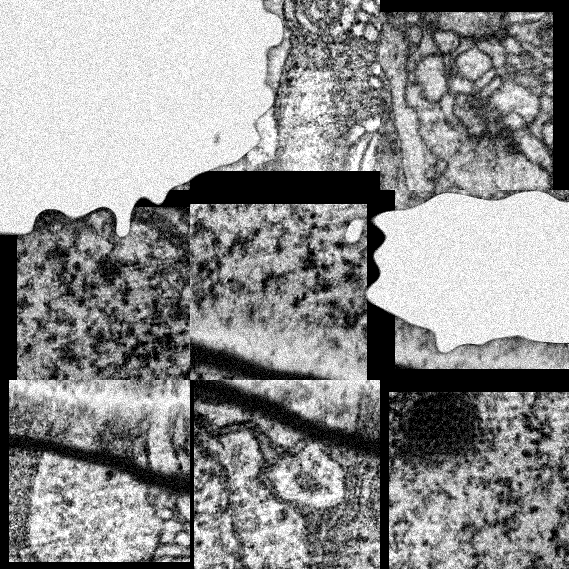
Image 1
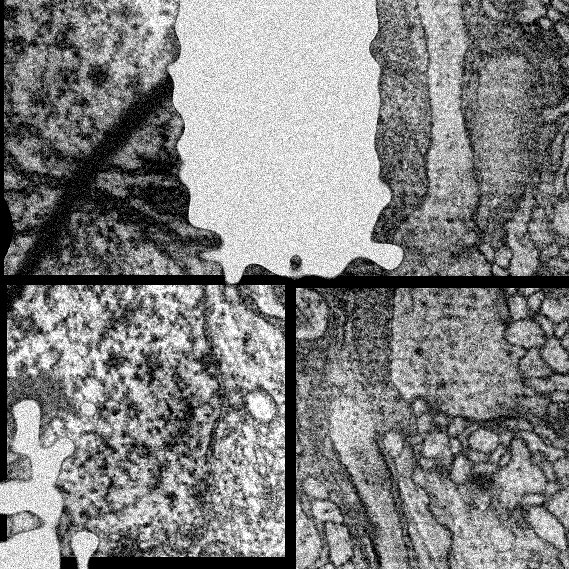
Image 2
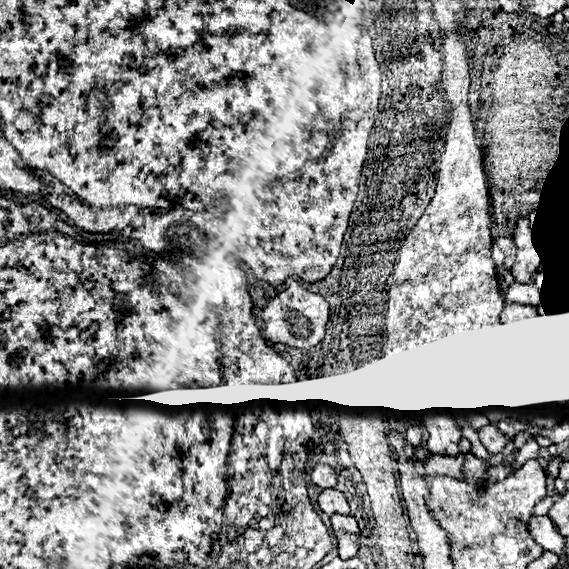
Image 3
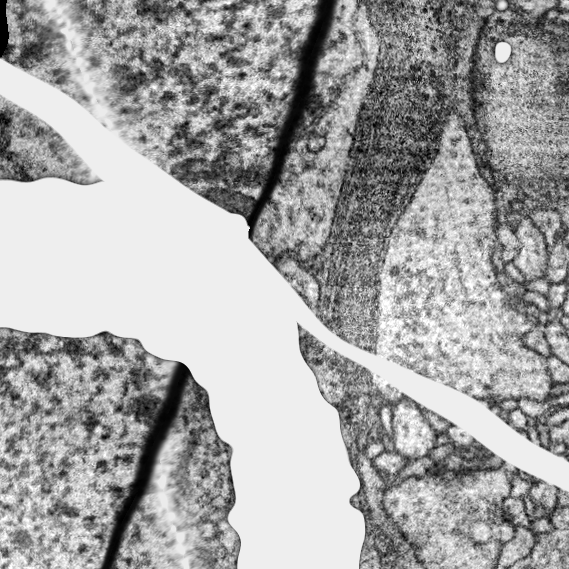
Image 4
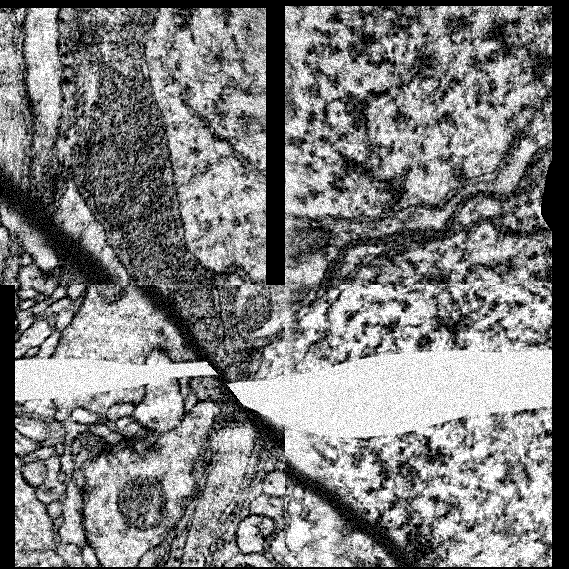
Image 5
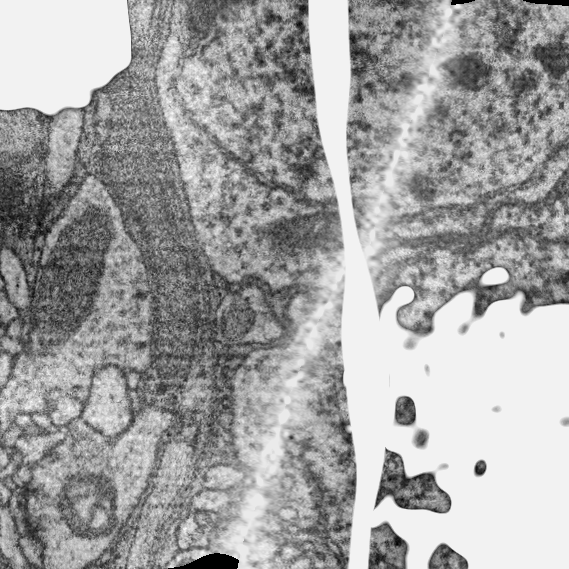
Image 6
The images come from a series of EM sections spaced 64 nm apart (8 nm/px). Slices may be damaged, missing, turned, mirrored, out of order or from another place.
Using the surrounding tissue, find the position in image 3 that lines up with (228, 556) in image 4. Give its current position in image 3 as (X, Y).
(270, 567)

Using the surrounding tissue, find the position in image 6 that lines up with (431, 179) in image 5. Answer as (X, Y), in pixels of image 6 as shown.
(464, 181)

